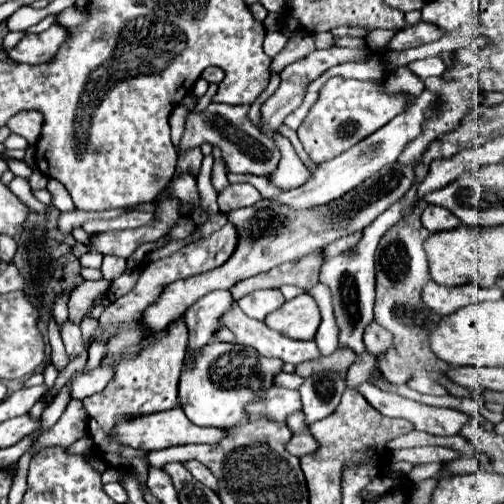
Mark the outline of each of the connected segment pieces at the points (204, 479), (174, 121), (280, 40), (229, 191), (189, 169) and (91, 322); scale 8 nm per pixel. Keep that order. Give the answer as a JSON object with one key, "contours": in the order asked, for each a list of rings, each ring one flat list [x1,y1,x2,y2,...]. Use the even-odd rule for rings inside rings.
{"contours":[[[185,461,183,465,189,469,189,473,191,473,197,481,201,481,203,485,215,489,215,477,213,477,213,473,211,473,203,463,199,463,199,461]],[[177,105,175,111,171,113,171,139,173,139,173,145,177,145,179,139,181,139,185,115,187,115,187,109,183,109,183,105]],[[277,31,277,33,267,33,263,47,265,47,265,53,269,57,275,57,285,47,285,43,287,43,287,39]],[[231,183,229,187,225,187,219,193,219,209,225,213,227,209,239,209,239,207,253,205,259,199,261,199,261,195,253,185,249,185,249,183]],[[199,147,187,151,185,155,181,155,181,159,177,161,177,167,175,167,175,173,191,173,191,175,199,175,199,169,201,169,201,161,203,161,203,155,199,151]],[[87,316,80,323,80,329,82,332,82,337,84,339,84,343,87,347,90,346,90,339,95,332,95,329,98,327,98,321]]]}

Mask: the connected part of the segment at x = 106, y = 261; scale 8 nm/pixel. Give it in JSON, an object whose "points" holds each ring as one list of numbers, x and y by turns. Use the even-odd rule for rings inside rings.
{"points":[[105,255,101,266,101,272,106,280,113,281,121,276,126,268,126,260,112,255]]}

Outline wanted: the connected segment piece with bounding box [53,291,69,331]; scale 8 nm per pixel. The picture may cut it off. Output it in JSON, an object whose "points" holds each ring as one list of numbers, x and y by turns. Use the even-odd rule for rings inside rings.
{"points":[[65,291,65,293,63,293,63,297,59,297,59,299,57,299,55,309,53,309,53,317,55,317,55,323,57,323,59,331,61,331,63,323,65,323,65,319,67,319,67,295,69,295,69,291]]}

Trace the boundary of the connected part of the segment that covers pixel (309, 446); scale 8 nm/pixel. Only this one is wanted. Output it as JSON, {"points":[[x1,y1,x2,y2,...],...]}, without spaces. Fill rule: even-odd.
{"points":[[301,433,301,435,293,435,291,441,287,443,287,451,289,453,295,453,297,457,303,457,303,455,309,455,309,453,315,453,319,449,319,443,315,441,315,437,311,433]]}

